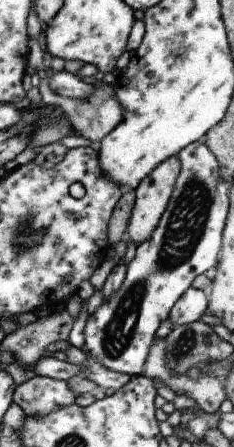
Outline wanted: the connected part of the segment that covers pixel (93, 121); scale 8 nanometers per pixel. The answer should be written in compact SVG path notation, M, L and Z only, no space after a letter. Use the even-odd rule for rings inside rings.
M29 37L27 40L28 52L27 61L31 67L36 68L37 73L40 77L39 91L42 95L42 101L49 106L60 105L63 109L63 113L66 117L66 121L72 128L75 135L85 137L89 141L101 141L104 137L107 137L118 123L124 118L123 110L124 107L120 104L118 100L116 90L113 85L102 82L99 78L99 82L96 82L97 87L84 98L72 98L63 97L62 95L57 95L55 92L51 91L50 85L47 79L47 71L44 69L43 65L43 51L40 47L40 43L37 38Z

